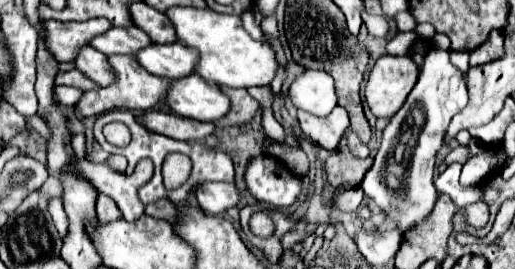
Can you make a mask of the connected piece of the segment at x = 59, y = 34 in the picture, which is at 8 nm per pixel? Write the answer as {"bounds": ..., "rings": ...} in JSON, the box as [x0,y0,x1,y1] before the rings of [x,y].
{"bounds":[44,20,112,62],"rings":[[[44,20],[44,44],[46,50],[58,62],[72,62],[76,58],[76,46],[88,44],[88,38],[108,30],[112,26],[108,20],[86,20],[86,22],[58,22],[58,20]]]}

